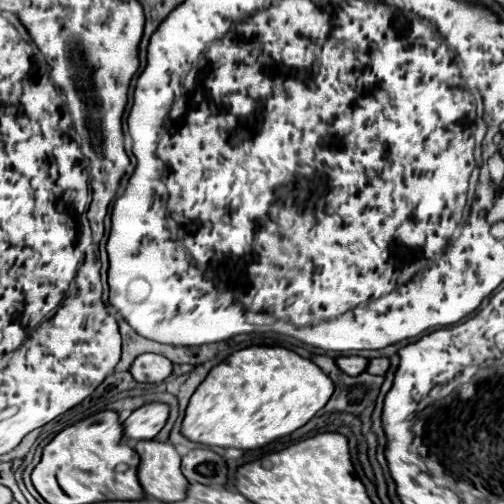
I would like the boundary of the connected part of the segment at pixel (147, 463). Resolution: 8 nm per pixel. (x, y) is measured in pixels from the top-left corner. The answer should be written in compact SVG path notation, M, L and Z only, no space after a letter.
M138 441L136 453L140 455L138 481L148 495L164 503L184 499L188 481L180 471L180 455L170 443Z

